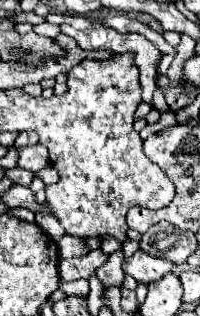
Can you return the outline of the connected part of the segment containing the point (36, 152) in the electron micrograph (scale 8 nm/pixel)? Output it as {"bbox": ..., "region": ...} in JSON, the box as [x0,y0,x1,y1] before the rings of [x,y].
{"bbox":[18,144,50,172],"region":[[[34,144],[34,146],[28,146],[28,148],[20,148],[20,160],[18,160],[18,166],[24,168],[24,170],[30,170],[30,172],[38,172],[42,168],[46,168],[50,164],[48,160],[48,150],[42,146],[42,144]]]}

